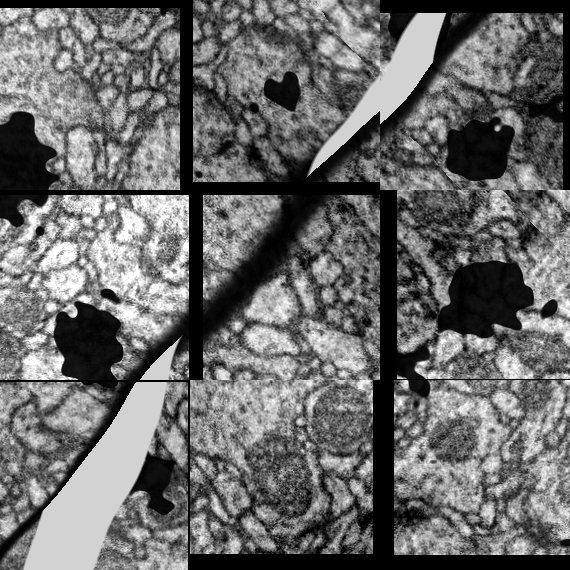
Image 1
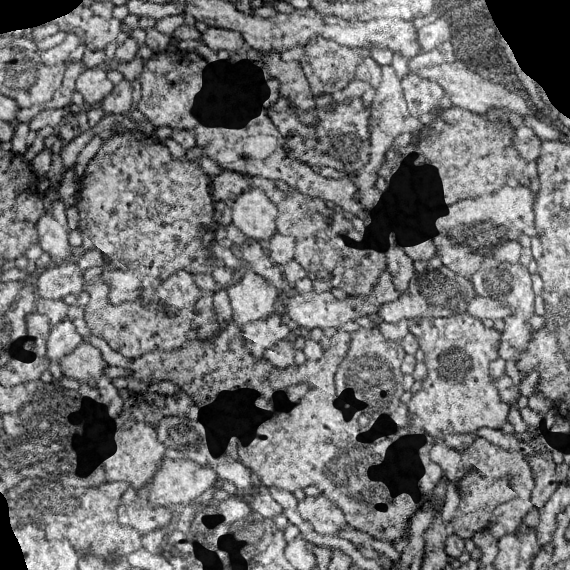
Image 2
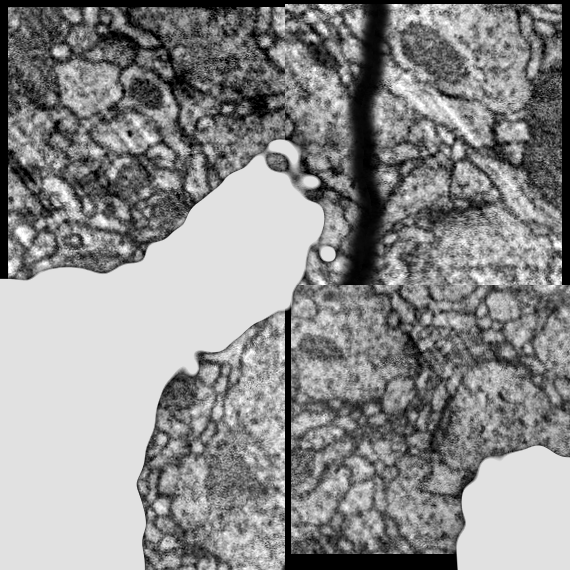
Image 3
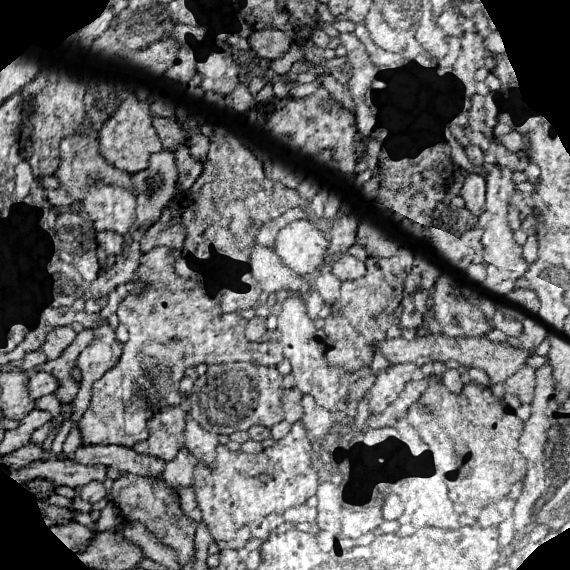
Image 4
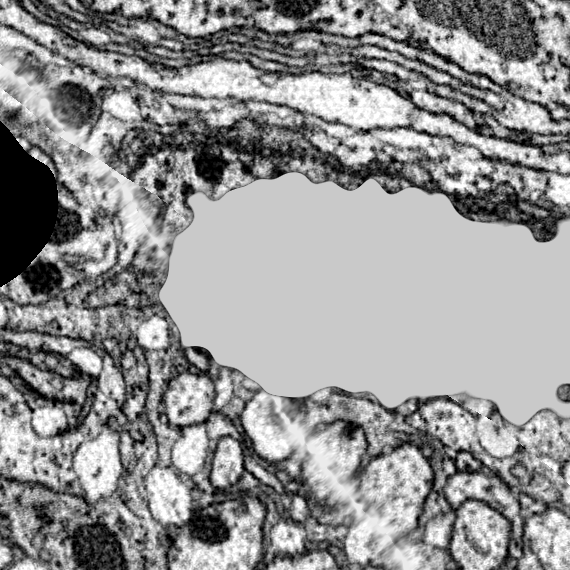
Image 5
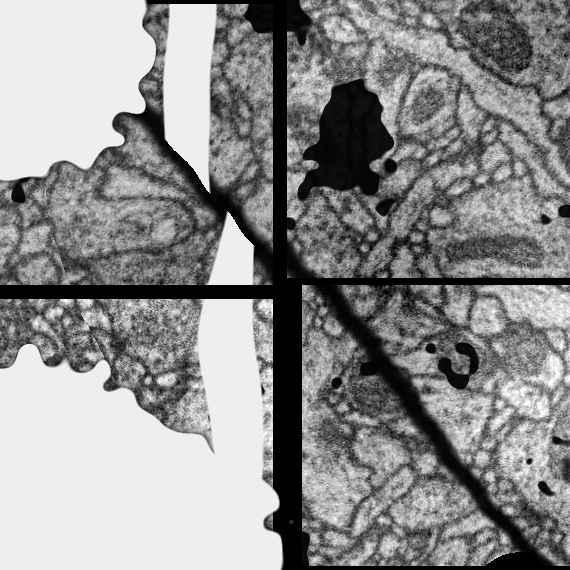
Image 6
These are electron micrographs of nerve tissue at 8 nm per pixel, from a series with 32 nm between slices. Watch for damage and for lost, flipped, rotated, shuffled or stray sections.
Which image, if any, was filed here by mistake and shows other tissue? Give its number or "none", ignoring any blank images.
5

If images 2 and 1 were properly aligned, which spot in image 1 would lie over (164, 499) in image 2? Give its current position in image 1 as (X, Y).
(65, 427)

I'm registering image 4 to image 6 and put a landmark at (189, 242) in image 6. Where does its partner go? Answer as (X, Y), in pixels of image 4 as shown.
(287, 191)

